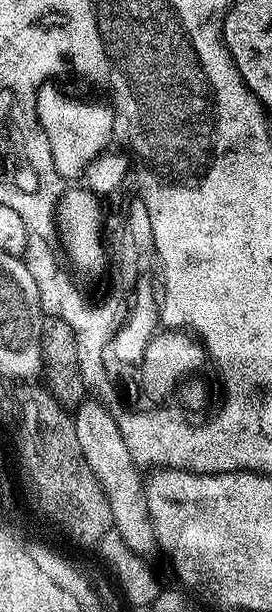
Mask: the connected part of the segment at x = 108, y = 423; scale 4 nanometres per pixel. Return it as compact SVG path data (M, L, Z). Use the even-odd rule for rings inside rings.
M84 400L73 410L81 452L91 470L100 473L99 483L113 512L114 529L119 530L129 548L142 556L146 555L146 550L154 551L157 543L143 495L144 475L140 467L131 461L129 448L125 448L125 436L121 436L121 428L117 424L114 413L110 409L106 410L101 403L91 401Z

